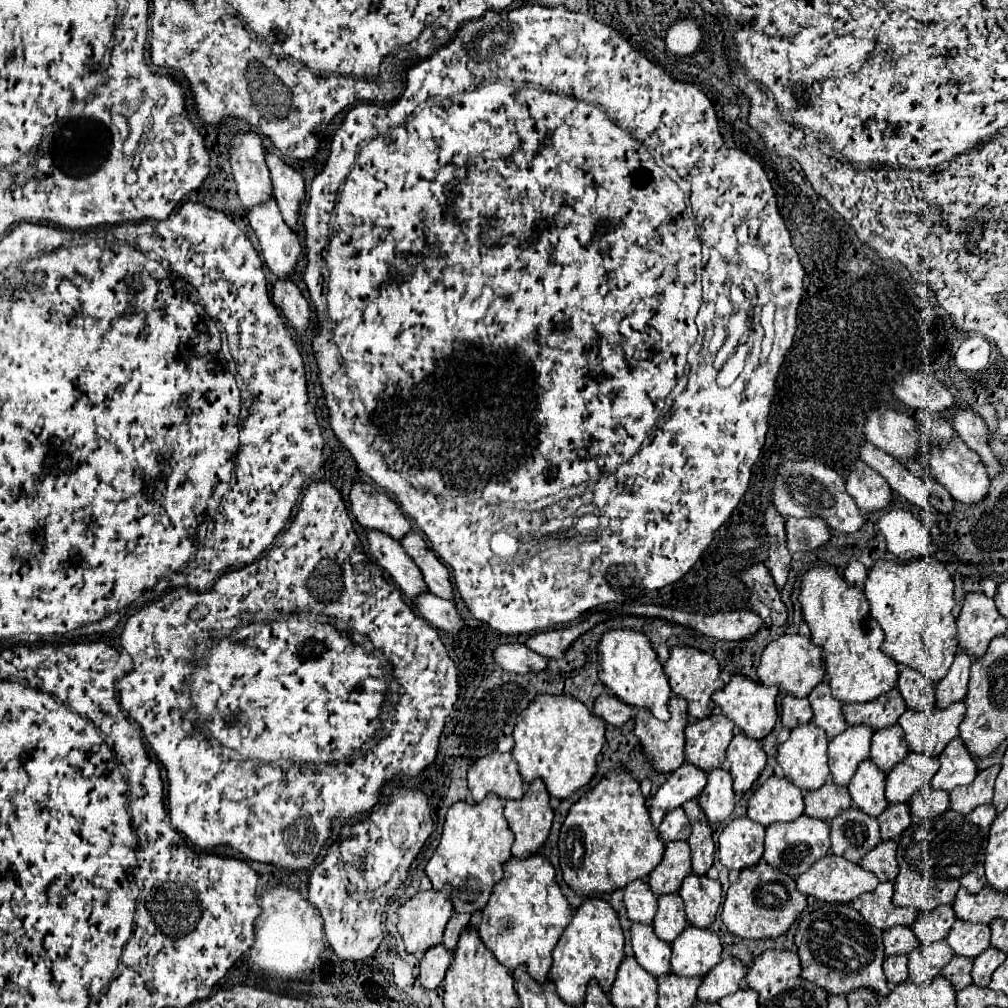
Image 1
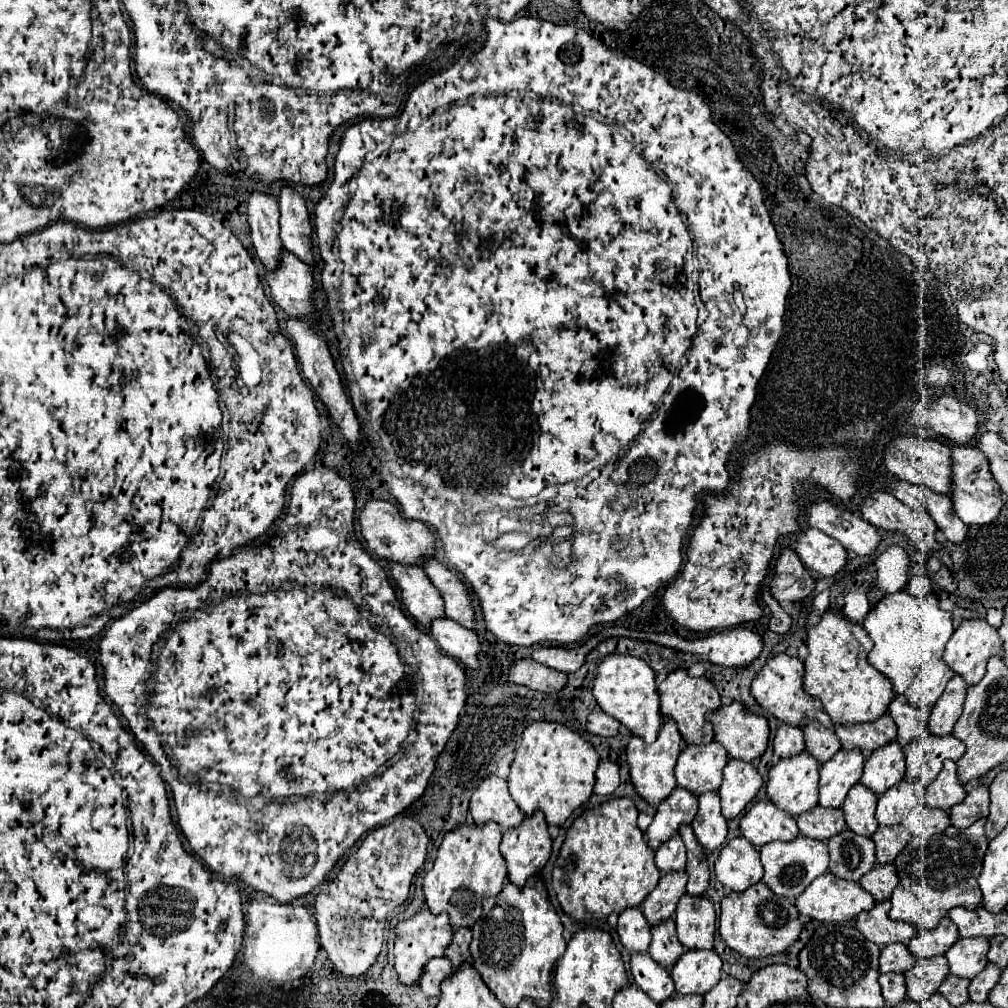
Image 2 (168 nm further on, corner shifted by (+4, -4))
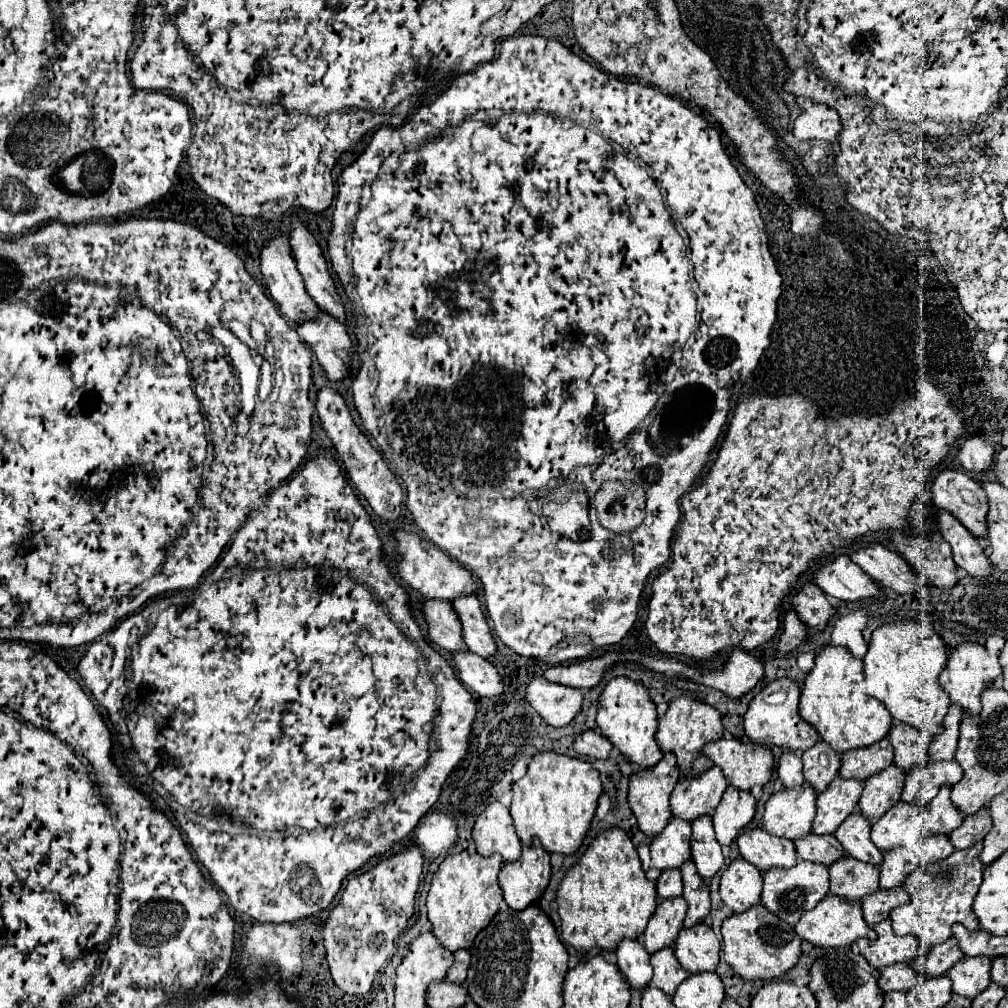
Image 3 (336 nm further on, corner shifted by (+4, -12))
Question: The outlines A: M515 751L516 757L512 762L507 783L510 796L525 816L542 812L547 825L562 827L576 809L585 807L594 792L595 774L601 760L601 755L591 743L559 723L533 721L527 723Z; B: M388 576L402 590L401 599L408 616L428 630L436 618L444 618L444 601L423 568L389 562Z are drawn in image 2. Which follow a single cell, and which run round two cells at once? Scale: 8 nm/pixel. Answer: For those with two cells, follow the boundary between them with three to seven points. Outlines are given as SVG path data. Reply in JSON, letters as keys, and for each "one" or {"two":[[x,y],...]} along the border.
{"A":"one","B":"one"}

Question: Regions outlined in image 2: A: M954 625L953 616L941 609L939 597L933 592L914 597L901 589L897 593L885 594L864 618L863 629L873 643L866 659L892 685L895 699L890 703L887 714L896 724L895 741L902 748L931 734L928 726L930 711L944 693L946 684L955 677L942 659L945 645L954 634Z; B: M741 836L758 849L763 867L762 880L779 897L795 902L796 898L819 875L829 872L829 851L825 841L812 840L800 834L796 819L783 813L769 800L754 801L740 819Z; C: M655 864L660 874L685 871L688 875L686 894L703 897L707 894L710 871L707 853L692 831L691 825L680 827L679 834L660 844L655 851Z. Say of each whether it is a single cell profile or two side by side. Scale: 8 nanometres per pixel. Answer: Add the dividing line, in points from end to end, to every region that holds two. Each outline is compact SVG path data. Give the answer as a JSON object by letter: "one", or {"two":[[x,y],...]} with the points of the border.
{"A":{"two":[[895,696],[900,694],[914,706],[925,708],[929,711]]},"B":{"two":[[800,835],[786,841],[772,840],[759,850]]},"C":{"two":[[679,834],[685,851],[685,870]]}}

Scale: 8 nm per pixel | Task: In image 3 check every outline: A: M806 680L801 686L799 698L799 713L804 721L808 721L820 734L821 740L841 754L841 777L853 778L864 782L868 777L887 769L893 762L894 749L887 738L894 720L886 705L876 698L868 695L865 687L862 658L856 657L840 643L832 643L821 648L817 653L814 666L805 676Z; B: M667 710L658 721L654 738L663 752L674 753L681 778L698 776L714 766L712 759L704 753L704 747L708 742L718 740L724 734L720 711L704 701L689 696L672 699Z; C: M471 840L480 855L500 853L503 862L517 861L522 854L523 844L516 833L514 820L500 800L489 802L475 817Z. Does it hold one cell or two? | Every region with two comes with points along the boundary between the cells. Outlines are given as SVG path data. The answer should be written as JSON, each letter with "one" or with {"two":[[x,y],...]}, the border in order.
{"A":{"two":[[886,737],[884,736],[865,746],[851,748],[840,753]]},"B":"one","C":"one"}

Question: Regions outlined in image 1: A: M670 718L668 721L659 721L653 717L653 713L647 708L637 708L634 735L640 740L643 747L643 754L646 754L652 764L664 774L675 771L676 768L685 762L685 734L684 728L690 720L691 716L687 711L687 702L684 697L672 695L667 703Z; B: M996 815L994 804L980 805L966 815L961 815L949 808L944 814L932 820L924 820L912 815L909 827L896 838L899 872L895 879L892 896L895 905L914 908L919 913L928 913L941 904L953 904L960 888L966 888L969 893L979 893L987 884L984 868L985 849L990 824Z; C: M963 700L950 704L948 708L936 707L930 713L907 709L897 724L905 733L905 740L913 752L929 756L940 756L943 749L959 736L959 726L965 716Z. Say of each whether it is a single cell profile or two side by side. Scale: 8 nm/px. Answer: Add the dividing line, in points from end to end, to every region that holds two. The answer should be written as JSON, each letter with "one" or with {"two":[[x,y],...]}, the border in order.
{"A":"one","B":"one","C":"one"}

